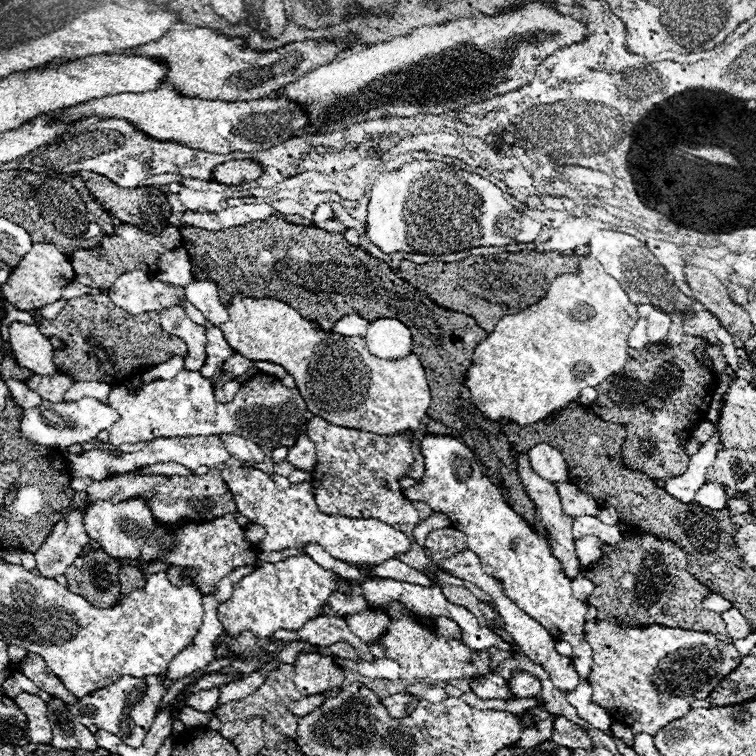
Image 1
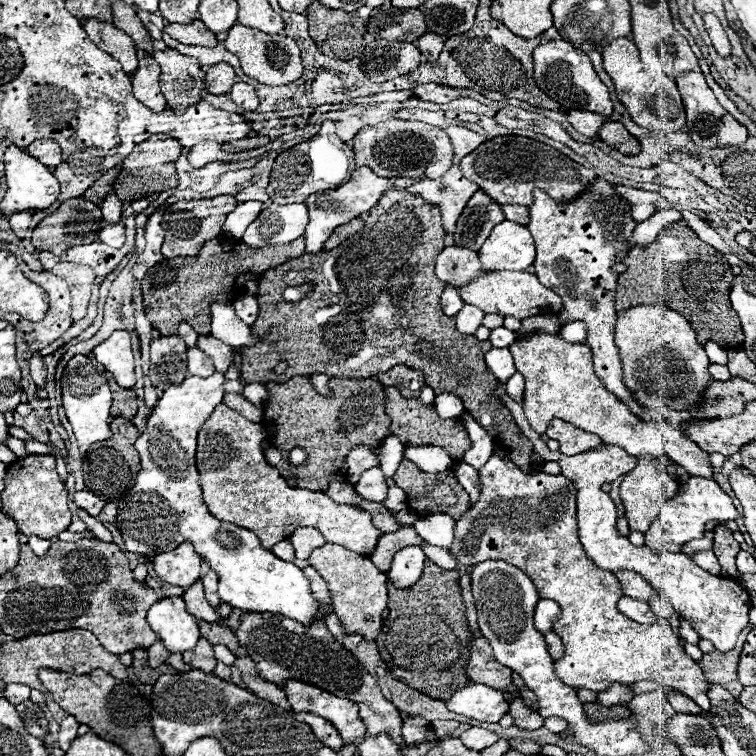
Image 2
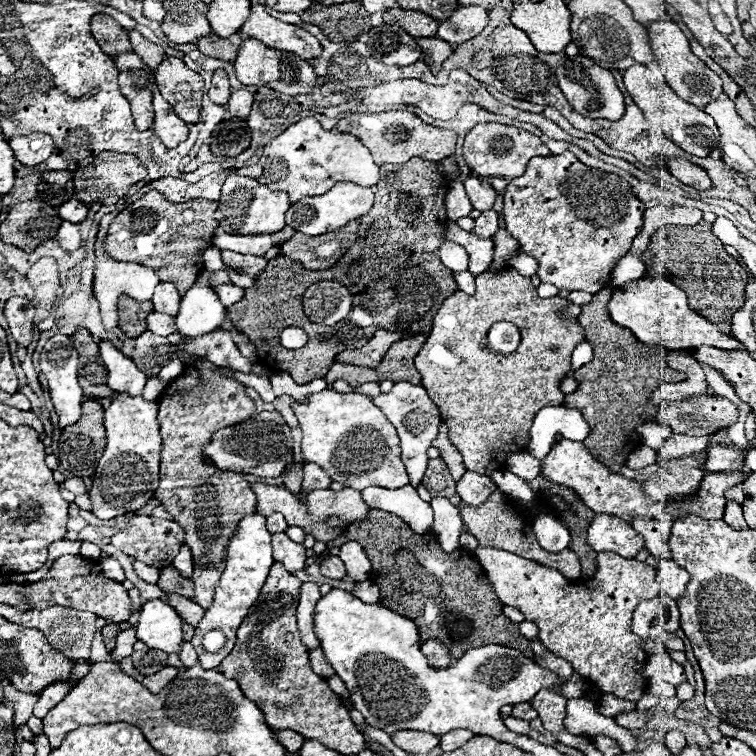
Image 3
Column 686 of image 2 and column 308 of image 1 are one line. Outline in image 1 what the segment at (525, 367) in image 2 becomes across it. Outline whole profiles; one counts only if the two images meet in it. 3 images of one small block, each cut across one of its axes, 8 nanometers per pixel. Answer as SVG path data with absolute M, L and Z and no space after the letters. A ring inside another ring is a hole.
M307 434L298 436L295 444L289 447L286 460L298 469L305 469L310 472L314 470L316 450L313 442L308 440Z

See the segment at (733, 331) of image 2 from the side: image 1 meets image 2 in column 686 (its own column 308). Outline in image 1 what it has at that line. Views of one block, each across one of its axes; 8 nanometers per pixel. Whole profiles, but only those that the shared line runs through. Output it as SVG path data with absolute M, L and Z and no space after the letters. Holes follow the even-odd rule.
M270 216L218 232L180 226L180 236L190 256L194 280L214 280L224 304L228 304L236 292L244 292L244 296L252 298L272 296L292 304L306 320L312 320L326 332L334 328L336 320L348 314L364 316L368 322L386 316L404 322L412 332L414 352L432 372L432 404L428 416L452 428L456 436L472 448L476 460L484 466L482 472L492 484L498 484L504 500L508 500L528 524L538 528L536 508L520 484L516 460L512 458L506 436L500 432L500 422L488 422L470 402L470 394L462 384L464 374L472 364L474 348L488 336L472 316L438 306L424 292L398 278L388 264L372 258L360 246L348 244L342 234L330 234L314 226L294 226Z

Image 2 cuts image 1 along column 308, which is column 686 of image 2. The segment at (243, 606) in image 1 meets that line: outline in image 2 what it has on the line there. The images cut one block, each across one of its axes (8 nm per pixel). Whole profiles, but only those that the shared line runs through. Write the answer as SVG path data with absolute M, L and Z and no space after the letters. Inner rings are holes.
M680 552L668 554L668 560L660 560L660 554L656 554L656 560L652 560L648 568L636 568L636 572L644 576L652 588L660 590L672 608L680 614L680 618L688 620L698 636L710 640L716 650L728 652L736 646L738 634L748 626L750 610L750 598L744 590L740 590L736 580L708 574Z

